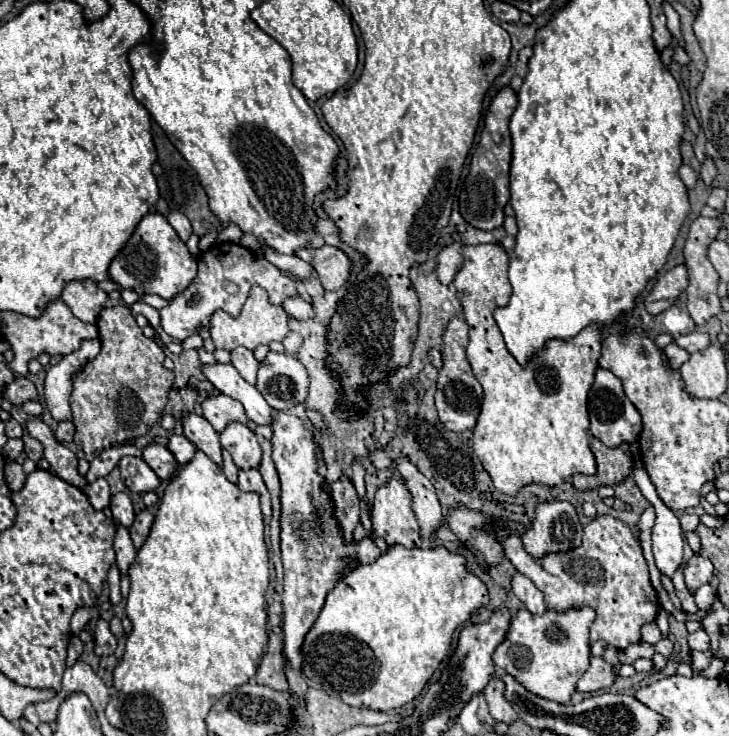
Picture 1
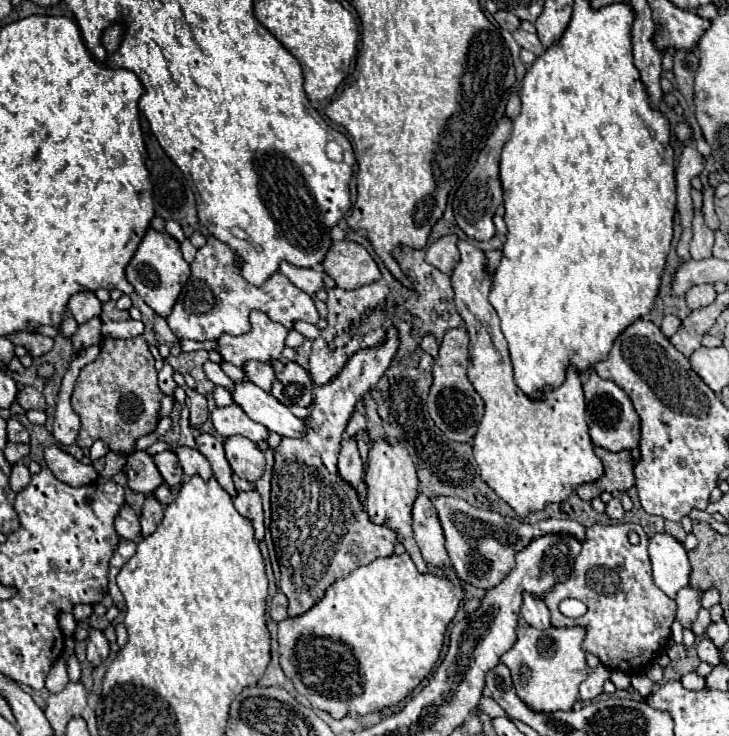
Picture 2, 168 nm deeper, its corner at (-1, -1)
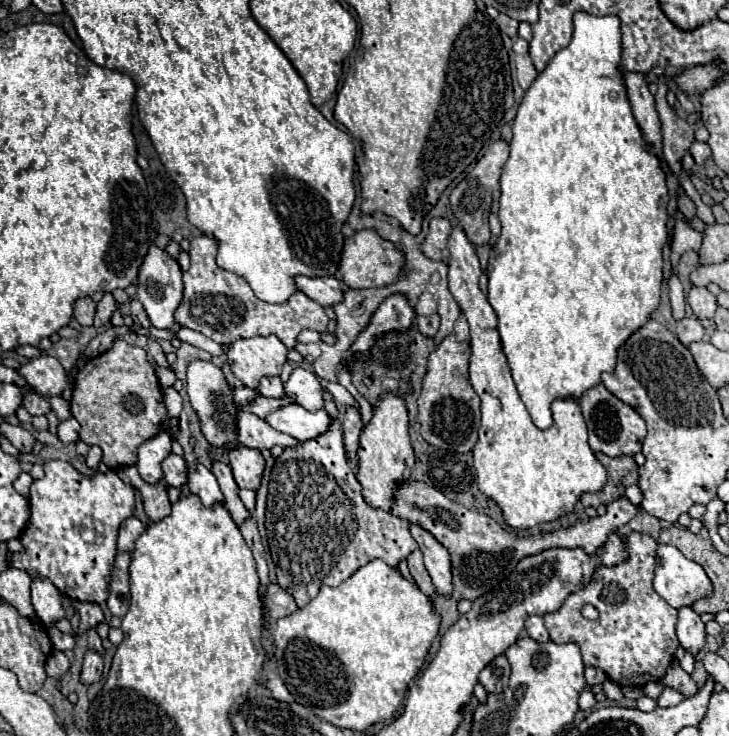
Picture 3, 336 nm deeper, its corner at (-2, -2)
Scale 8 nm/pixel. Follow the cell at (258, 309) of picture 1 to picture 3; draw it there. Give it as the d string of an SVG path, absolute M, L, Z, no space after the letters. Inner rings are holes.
M256 336L256 338L250 338L250 340L236 340L228 350L228 364L234 372L234 376L244 386L256 390L262 378L280 376L282 364L286 362L286 354L288 354L288 348L276 336L266 336L266 338Z

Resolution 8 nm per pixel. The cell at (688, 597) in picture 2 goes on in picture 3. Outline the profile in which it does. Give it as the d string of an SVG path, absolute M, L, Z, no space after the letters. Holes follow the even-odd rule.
M680 608L678 610L678 624L676 624L676 634L680 640L680 646L696 656L704 644L706 644L706 630L704 622L692 608Z

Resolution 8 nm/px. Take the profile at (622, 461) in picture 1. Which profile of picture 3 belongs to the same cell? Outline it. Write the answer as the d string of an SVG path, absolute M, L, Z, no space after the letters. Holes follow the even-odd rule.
M598 452L596 458L600 460L600 464L608 472L608 484L600 492L596 492L596 494L584 494L580 498L584 506L592 506L592 508L598 508L600 504L614 502L616 498L624 496L624 490L628 486L638 483L638 466L636 466L636 462L634 462L632 456L610 458L606 454Z

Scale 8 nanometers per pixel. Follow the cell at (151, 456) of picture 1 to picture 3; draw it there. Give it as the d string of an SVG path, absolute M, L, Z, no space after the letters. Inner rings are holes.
M168 454L166 460L162 462L162 470L164 470L164 480L172 488L182 488L188 480L188 468L186 468L186 462L182 456Z

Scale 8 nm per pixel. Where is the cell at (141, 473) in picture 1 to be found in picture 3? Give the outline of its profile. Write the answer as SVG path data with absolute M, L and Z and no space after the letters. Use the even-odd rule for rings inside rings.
M158 434L158 436L146 440L146 444L142 444L142 448L138 448L136 468L144 482L156 484L162 478L160 464L168 454L170 454L170 438L164 434Z

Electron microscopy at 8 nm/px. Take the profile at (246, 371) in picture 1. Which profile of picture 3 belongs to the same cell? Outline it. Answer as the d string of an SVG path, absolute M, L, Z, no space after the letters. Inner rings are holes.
M276 376L276 378L266 378L262 380L258 392L262 396L268 396L268 398L284 398L284 386L282 386L282 380Z

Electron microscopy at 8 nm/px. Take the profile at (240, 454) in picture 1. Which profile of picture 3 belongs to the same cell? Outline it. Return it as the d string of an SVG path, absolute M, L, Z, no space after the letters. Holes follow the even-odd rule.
M238 446L228 452L228 462L234 472L234 480L240 488L258 490L262 472L264 472L264 458L258 450Z

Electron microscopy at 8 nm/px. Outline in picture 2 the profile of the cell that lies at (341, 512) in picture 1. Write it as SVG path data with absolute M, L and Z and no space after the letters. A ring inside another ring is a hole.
M343 439L341 441L341 453L339 453L339 465L337 465L337 469L339 469L341 479L349 487L353 487L353 489L357 489L359 483L363 481L365 469L363 469L363 463L361 463L355 439Z

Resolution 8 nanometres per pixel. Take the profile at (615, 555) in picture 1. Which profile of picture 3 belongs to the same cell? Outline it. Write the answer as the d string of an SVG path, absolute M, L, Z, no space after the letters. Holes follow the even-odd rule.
M630 532L626 546L628 546L628 554L630 554L630 558L626 562L612 566L612 568L606 568L606 566L598 568L594 572L592 582L584 590L570 594L558 612L544 616L544 624L550 632L552 642L556 642L556 644L572 642L580 648L584 666L600 668L612 682L616 682L620 686L638 686L640 688L646 682L662 680L668 666L672 664L674 652L678 648L678 638L676 638L678 612L674 608L670 608L652 588L658 542L654 538L650 538L648 534ZM584 604L592 604L598 610L598 620L586 620L582 616Z

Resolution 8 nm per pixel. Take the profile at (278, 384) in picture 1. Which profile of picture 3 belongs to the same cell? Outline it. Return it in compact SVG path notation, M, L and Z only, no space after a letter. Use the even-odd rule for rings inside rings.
M296 366L284 388L286 388L286 396L294 398L296 404L300 406L306 406L306 400L312 398L312 408L308 408L310 412L324 408L324 388L314 372Z

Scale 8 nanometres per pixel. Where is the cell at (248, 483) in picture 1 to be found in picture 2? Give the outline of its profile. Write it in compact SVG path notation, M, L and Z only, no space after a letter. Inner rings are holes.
M253 489L253 491L239 491L235 497L235 507L237 511L241 511L241 515L249 517L253 521L255 527L255 539L261 541L265 535L265 525L263 525L263 503L261 503L261 495Z

